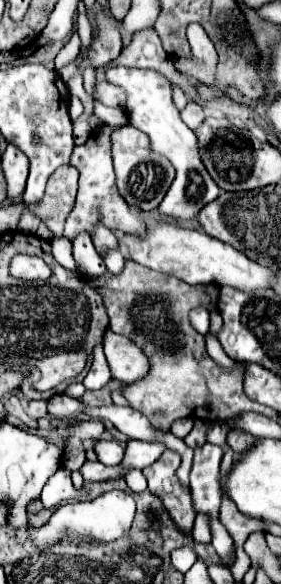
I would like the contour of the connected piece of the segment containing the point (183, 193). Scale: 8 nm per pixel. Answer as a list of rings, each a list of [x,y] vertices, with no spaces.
[[[115,67],[115,69],[111,69],[111,73],[105,73],[105,75],[107,75],[109,83],[125,89],[125,93],[127,93],[125,109],[127,109],[131,125],[137,127],[139,131],[143,131],[145,135],[149,135],[153,153],[165,155],[177,171],[173,185],[169,187],[165,199],[159,205],[159,213],[169,215],[173,219],[181,219],[181,221],[195,219],[197,213],[201,211],[201,207],[205,207],[209,201],[215,201],[219,197],[221,189],[209,177],[205,165],[201,163],[197,135],[181,121],[181,115],[179,115],[177,107],[173,105],[169,79],[157,71],[131,69],[131,67]]]

